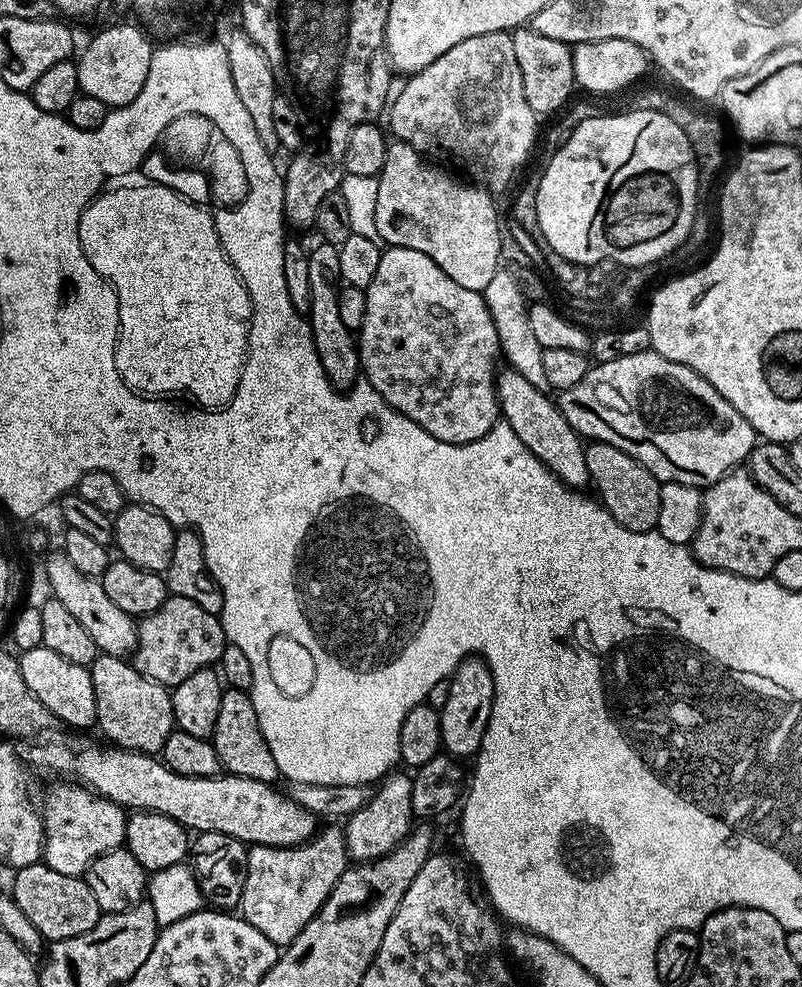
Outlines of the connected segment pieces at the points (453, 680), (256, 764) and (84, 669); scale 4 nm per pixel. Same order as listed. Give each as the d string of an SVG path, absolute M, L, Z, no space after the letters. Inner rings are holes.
M479 655L467 656L453 670L448 680L446 706L438 709L442 726L442 748L447 755L461 758L460 756L475 757L479 753L495 697L496 687L488 663L480 659Z
M225 687L222 706L218 710L218 722L210 739L220 759L221 769L227 775L254 778L254 782L271 785L275 785L281 779L278 762L274 762L274 754L270 754L270 746L266 746L262 726L258 726L258 714L248 692Z
M43 646L20 652L18 659L22 679L26 686L30 686L30 694L34 694L34 698L38 698L38 702L42 702L42 706L46 706L46 710L50 710L61 725L69 724L72 728L97 727L98 702L89 665L69 662L67 658L62 658L62 654L54 654L54 650Z

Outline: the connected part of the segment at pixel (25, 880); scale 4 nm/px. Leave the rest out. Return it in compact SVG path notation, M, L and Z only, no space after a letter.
M43 862L15 869L13 876L16 877L12 880L10 894L45 941L65 940L86 934L100 920L102 913L98 902L83 878L58 874L58 870L50 870L50 866Z

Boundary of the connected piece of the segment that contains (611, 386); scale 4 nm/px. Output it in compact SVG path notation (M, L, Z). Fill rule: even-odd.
M651 350L638 354L626 354L622 358L614 358L610 362L602 362L589 367L586 378L582 378L582 382L578 382L578 386L570 386L570 390L559 393L558 407L560 413L566 418L566 422L570 422L572 429L580 433L581 437L587 438L589 441L601 440L610 446L618 446L618 450L626 450L626 454L630 454L630 458L642 462L642 466L646 466L646 470L650 470L650 474L654 474L657 480L666 484L682 482L701 490L709 488L728 472L739 469L758 443L756 431L752 429L750 422L746 422L746 418L742 418L742 414L738 414L738 410L734 410L734 406L730 406L730 402L726 402L726 398L722 398L722 394L718 394L718 390L714 390L714 386L710 386L710 382L706 382L706 378L702 378L694 370L690 370L678 362L670 362L670 358L662 358Z

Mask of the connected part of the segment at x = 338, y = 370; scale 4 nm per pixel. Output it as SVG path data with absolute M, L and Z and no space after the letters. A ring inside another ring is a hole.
M317 243L316 249L308 252L308 261L310 262L310 310L306 313L308 325L312 328L312 337L318 358L322 362L322 370L328 376L328 381L335 388L347 390L356 383L361 375L360 349L358 347L357 337L342 322L342 317L338 314L338 269L336 266L337 245Z

